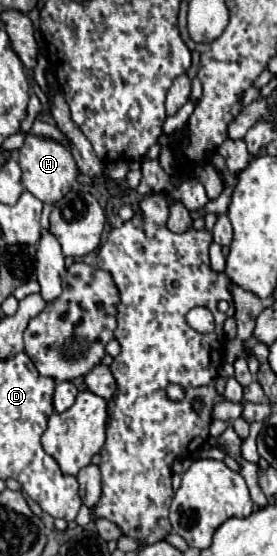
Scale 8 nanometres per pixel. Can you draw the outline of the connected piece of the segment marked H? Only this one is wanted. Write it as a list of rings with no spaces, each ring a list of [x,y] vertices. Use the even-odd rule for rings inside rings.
[[[27,136],[25,144],[19,148],[19,166],[23,170],[23,186],[27,192],[31,192],[33,196],[37,196],[43,204],[55,204],[59,202],[59,198],[63,198],[69,188],[77,182],[77,174],[79,168],[71,156],[71,152],[53,142],[53,140],[45,140],[45,138],[37,138],[37,136]]]

